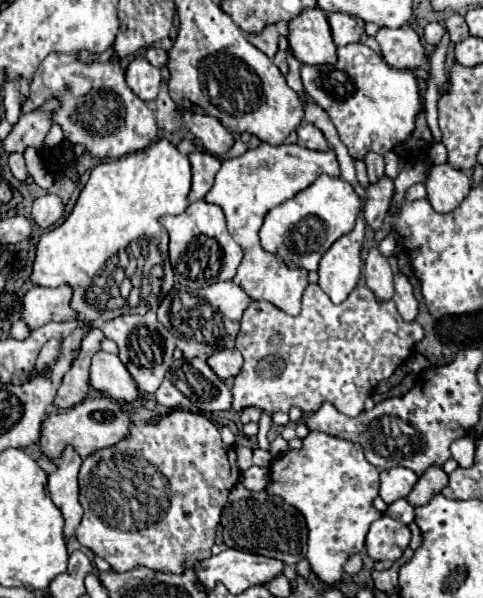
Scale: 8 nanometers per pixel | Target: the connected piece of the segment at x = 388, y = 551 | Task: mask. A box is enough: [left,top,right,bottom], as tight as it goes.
[366,516,412,560]

